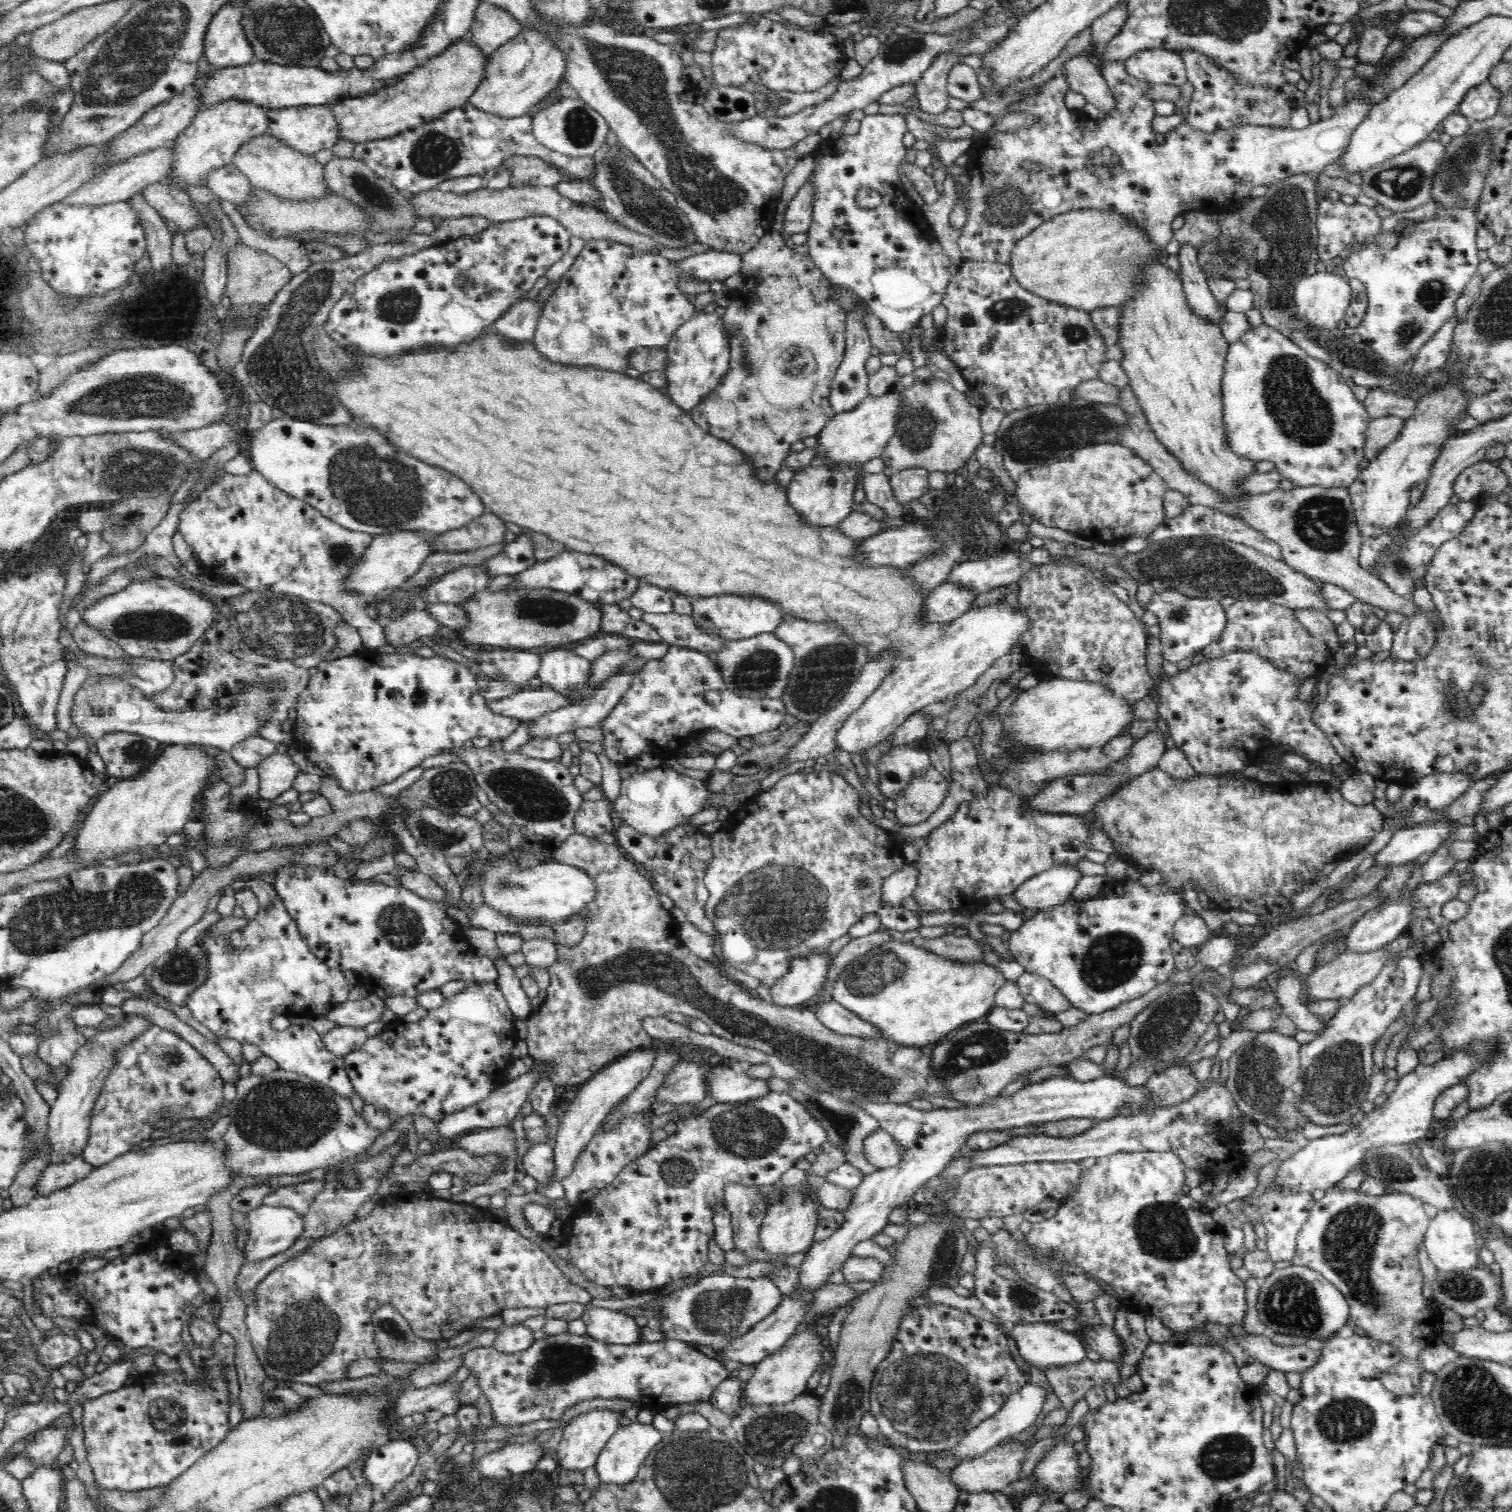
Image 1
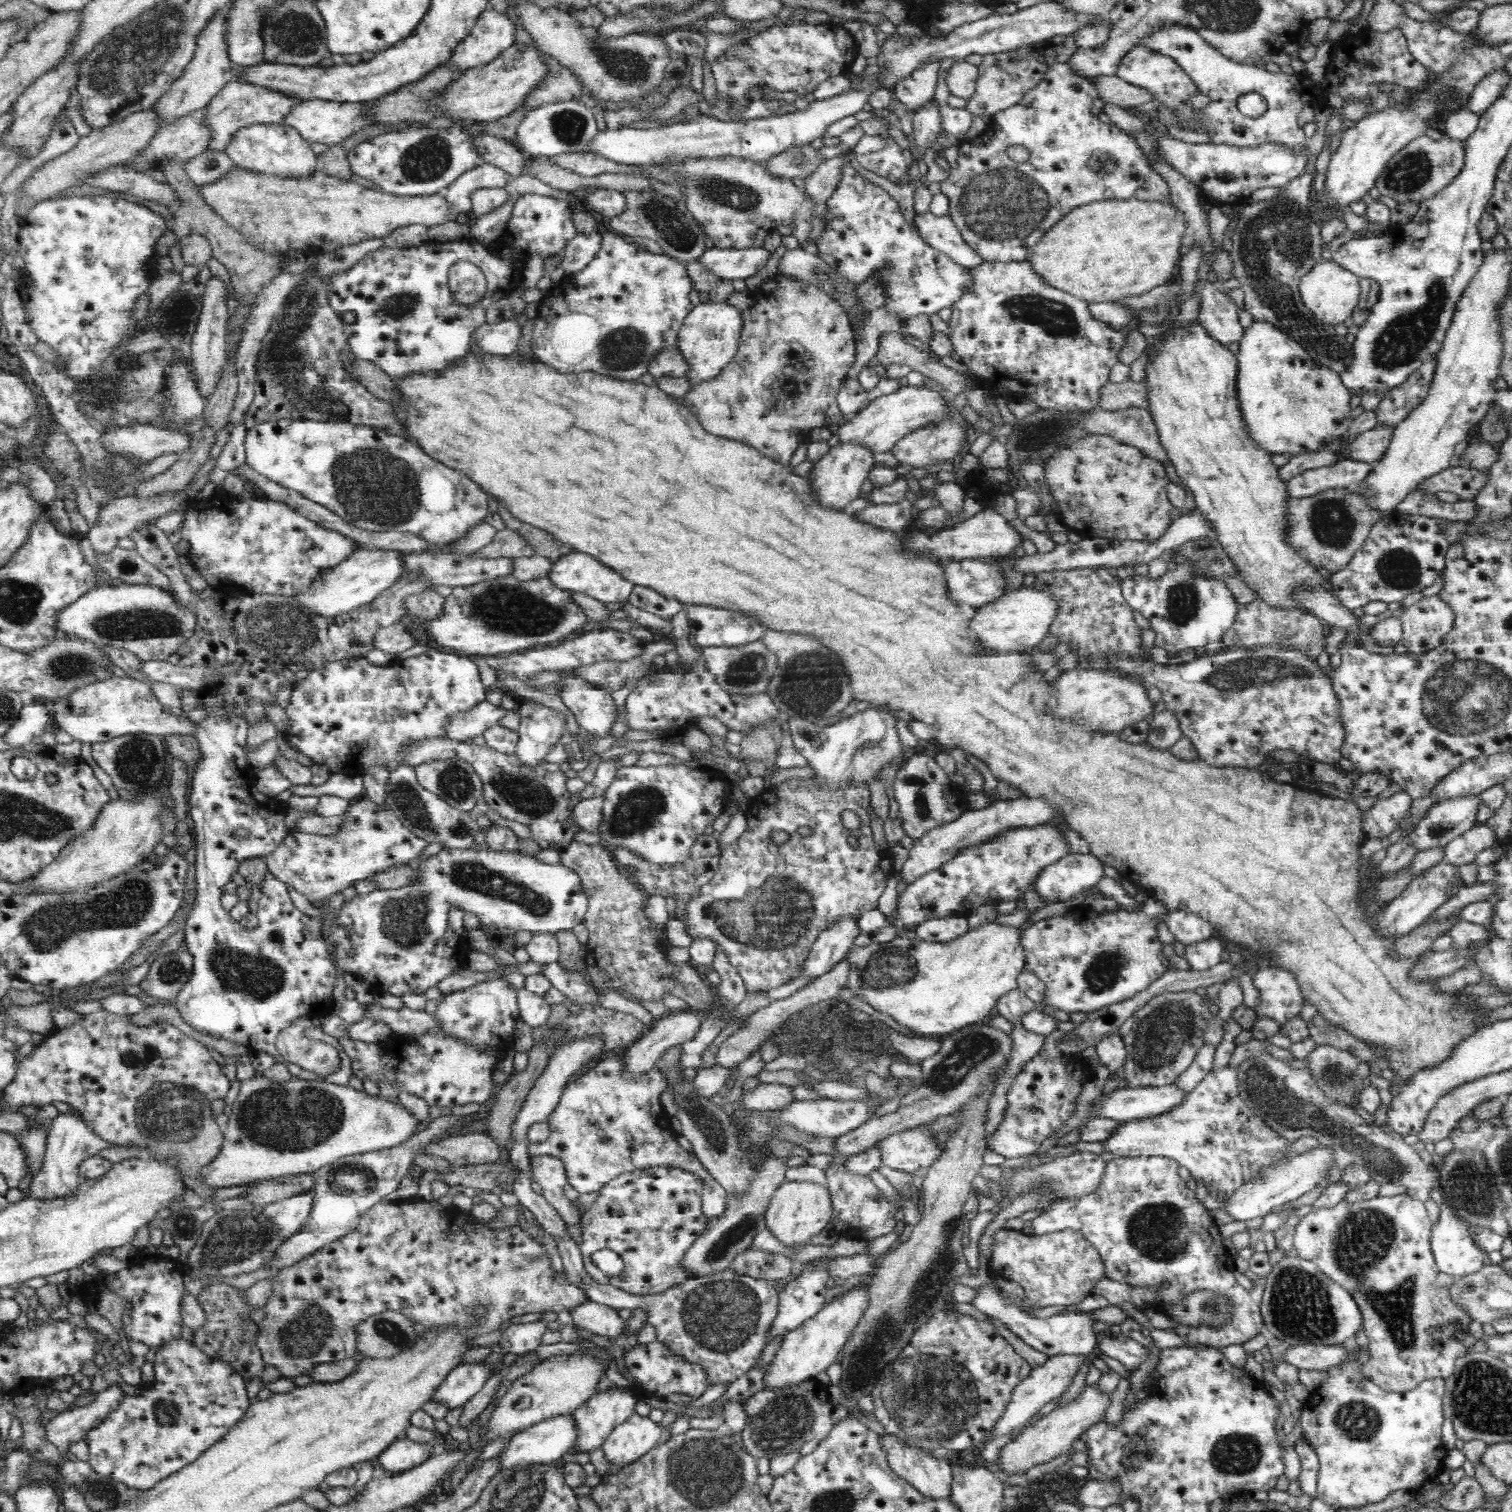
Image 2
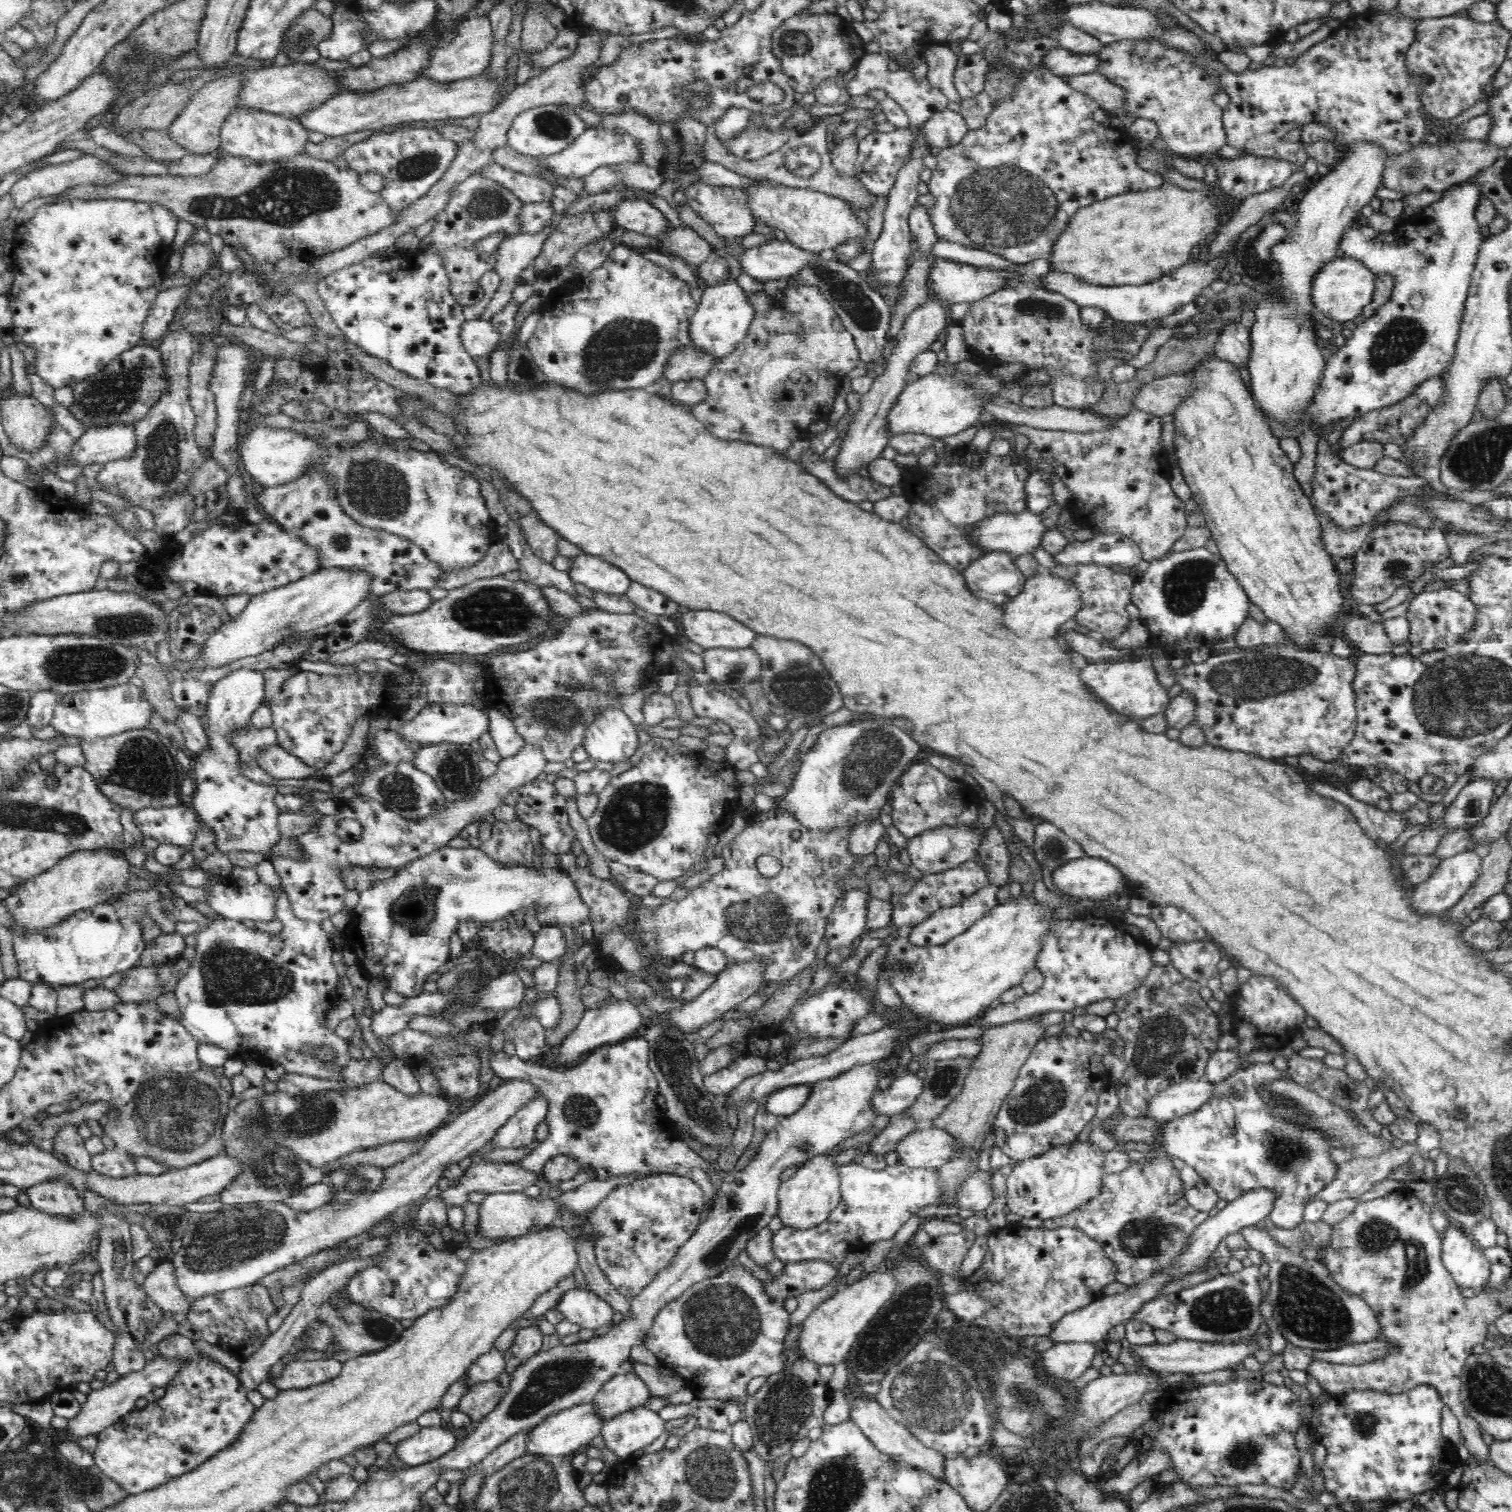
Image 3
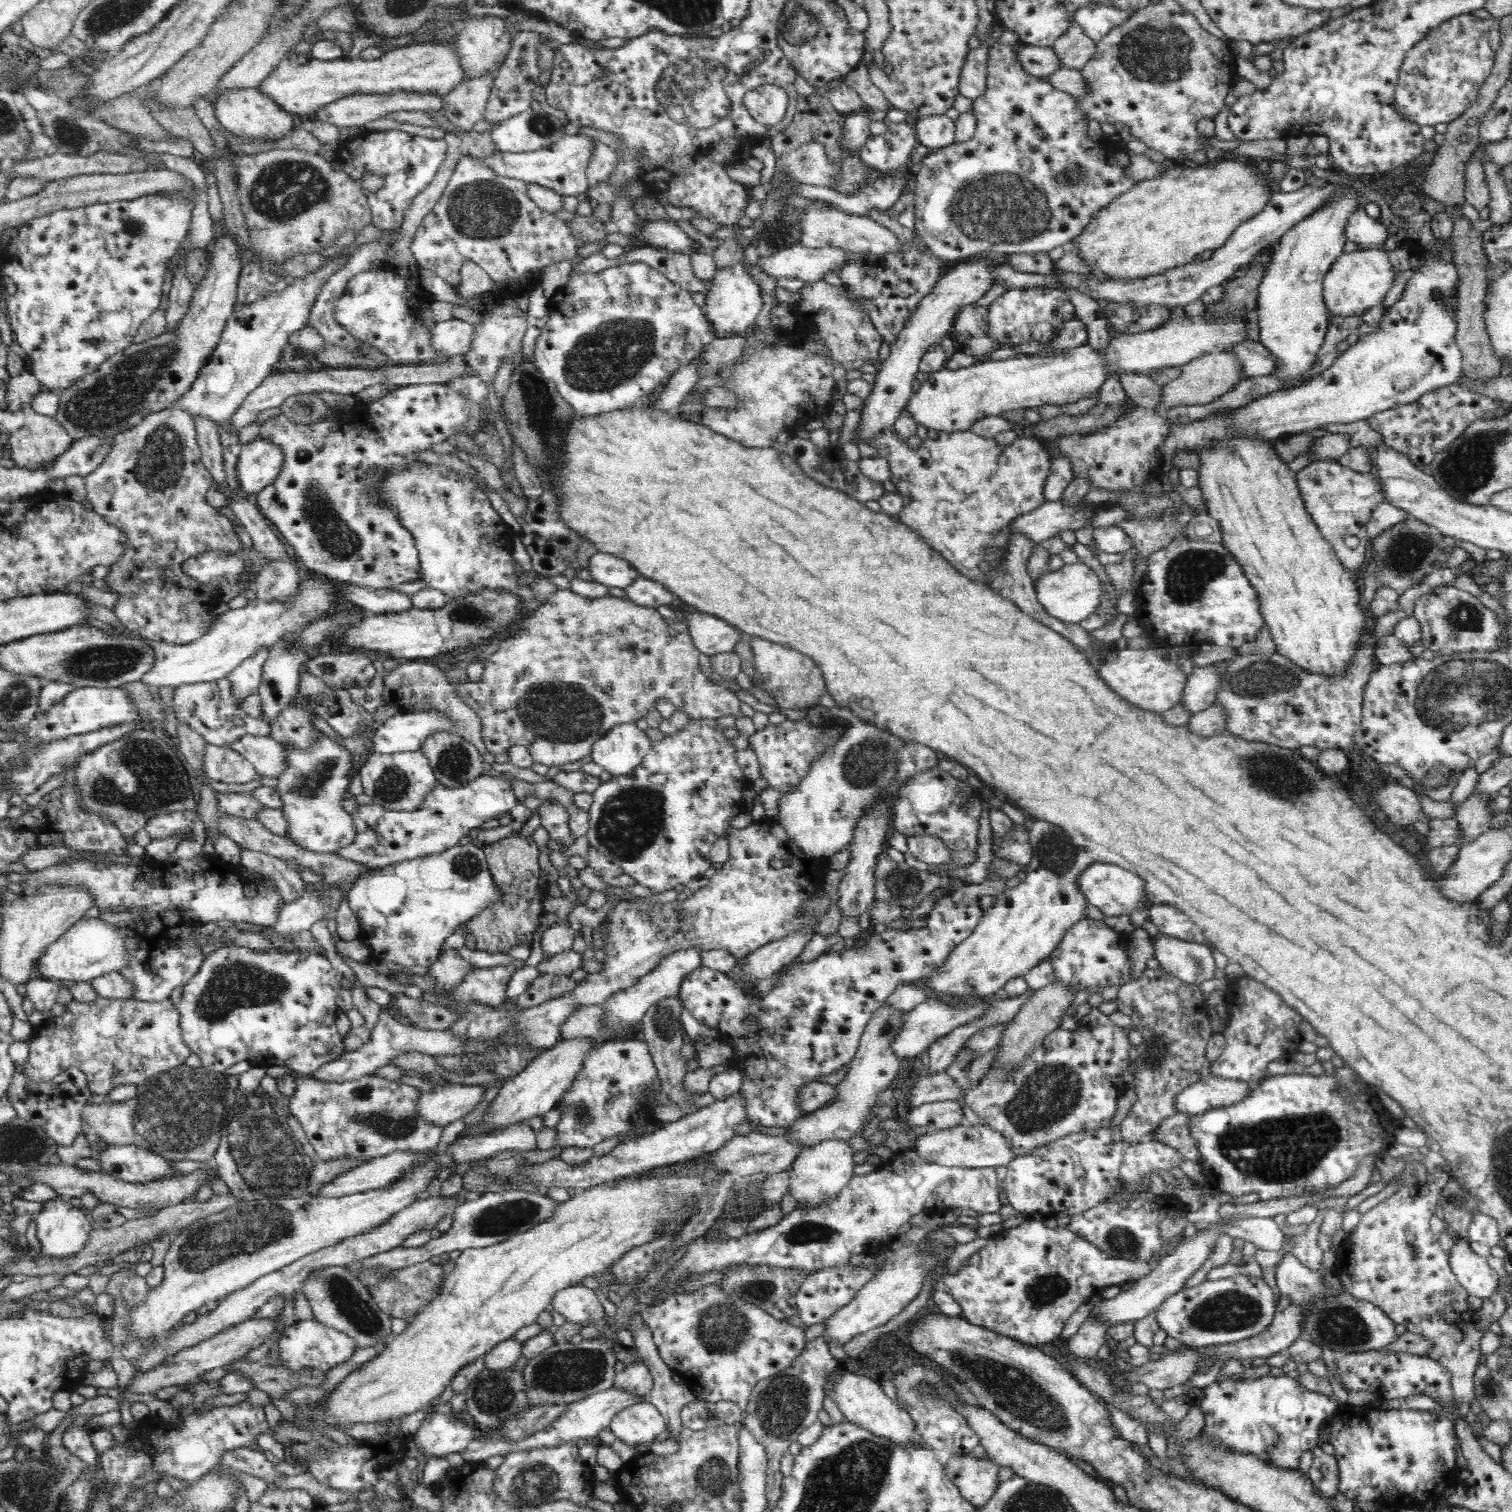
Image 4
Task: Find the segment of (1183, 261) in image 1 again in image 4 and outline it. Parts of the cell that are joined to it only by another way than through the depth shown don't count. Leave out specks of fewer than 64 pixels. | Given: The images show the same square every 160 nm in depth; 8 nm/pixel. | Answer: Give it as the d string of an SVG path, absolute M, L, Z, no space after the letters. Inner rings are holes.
M1250 338L1235 348L1232 353L1240 357L1244 363L1244 371L1248 376L1274 375L1278 370L1278 357L1268 347Z

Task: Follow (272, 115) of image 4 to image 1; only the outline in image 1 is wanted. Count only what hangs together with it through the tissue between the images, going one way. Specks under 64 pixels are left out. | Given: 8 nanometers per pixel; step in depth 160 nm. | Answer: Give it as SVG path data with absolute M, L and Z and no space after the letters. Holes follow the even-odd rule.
M272 133L257 134L248 142L241 144L232 162L246 175L251 185L278 196L305 199L324 196L328 190L325 183L324 166L316 160L316 157L284 143Z

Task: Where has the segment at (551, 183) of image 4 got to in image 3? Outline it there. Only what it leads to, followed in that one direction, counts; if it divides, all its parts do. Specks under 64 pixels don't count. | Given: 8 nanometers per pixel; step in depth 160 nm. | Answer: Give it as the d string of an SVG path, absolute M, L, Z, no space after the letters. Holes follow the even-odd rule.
M586 129L577 136L564 150L556 154L539 157L540 175L549 182L556 183L562 180L580 180L587 177L593 170L603 164L616 164L619 162L638 162L641 160L635 142L629 134L620 135L613 130Z

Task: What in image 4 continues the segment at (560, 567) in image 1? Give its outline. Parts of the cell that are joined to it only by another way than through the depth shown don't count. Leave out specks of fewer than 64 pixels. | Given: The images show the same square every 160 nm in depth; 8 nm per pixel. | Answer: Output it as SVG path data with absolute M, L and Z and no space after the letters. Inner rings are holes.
M599 551L594 554L587 569L592 575L592 580L621 589L632 584L640 576L640 571L632 566L632 563L610 552Z

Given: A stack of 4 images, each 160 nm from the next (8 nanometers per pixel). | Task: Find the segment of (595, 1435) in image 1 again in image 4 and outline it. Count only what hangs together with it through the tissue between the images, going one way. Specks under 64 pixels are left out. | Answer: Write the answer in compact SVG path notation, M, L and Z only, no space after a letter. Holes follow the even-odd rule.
M642 1358L640 1362L636 1361L622 1372L618 1372L615 1378L617 1388L632 1392L635 1396L648 1396L654 1387L654 1382L651 1369Z

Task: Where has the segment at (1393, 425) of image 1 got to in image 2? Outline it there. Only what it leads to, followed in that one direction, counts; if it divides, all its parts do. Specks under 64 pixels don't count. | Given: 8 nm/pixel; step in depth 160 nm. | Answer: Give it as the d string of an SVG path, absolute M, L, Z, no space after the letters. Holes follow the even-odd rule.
M1394 427L1373 428L1360 434L1350 445L1350 459L1360 460L1370 464L1382 459L1389 450Z

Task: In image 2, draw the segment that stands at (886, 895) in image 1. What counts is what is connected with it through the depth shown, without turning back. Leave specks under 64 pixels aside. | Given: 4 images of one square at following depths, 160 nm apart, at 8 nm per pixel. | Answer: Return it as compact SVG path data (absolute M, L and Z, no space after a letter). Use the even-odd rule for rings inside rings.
M1036 798L999 799L986 808L966 811L960 818L950 821L948 824L931 828L926 834L915 839L913 848L909 851L909 857L897 876L907 885L912 884L913 880L928 874L928 872L938 870L946 862L954 860L964 848L986 844L990 840L998 838L998 834L1004 834L1010 829L1042 825L1050 819L1052 819L1052 808L1048 808L1048 804L1044 804L1042 800L1036 800Z

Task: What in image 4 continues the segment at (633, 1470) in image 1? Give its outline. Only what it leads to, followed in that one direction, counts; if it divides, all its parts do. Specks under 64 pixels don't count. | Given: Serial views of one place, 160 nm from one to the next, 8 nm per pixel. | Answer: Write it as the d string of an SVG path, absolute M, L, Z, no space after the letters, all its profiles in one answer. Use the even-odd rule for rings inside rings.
M647 1401L622 1410L608 1428L616 1438L630 1446L652 1444L667 1429L663 1415Z

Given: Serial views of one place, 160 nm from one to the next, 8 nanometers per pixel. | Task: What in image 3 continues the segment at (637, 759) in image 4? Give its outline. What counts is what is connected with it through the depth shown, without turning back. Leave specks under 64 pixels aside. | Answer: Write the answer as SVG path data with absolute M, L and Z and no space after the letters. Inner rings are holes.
M621 710L600 712L586 734L584 746L592 760L622 764L628 762L640 746L638 730Z

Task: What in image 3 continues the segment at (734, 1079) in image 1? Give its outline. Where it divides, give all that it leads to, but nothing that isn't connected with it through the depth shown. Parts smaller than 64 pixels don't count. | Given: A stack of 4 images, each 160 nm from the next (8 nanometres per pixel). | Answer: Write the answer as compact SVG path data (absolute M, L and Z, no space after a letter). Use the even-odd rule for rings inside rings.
M812 1083L787 1086L772 1092L766 1100L766 1110L778 1116L788 1116L800 1110L812 1094Z

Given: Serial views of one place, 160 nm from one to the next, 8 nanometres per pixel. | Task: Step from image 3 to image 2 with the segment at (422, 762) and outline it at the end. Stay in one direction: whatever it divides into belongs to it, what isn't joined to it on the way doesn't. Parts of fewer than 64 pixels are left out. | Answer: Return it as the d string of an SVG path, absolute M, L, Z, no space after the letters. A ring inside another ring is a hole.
M460 757L423 762L415 766L415 773L418 784L438 793L440 798L458 810L472 813L478 800L483 799L480 775L472 764Z

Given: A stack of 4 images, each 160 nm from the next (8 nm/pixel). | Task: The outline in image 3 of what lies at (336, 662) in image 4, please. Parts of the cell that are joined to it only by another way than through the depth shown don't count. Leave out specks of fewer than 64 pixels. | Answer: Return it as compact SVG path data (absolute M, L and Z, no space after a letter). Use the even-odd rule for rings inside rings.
M366 639L350 648L331 654L327 662L332 666L356 666L356 664L366 662L366 660L388 660L397 651L398 649L394 649L392 645Z

